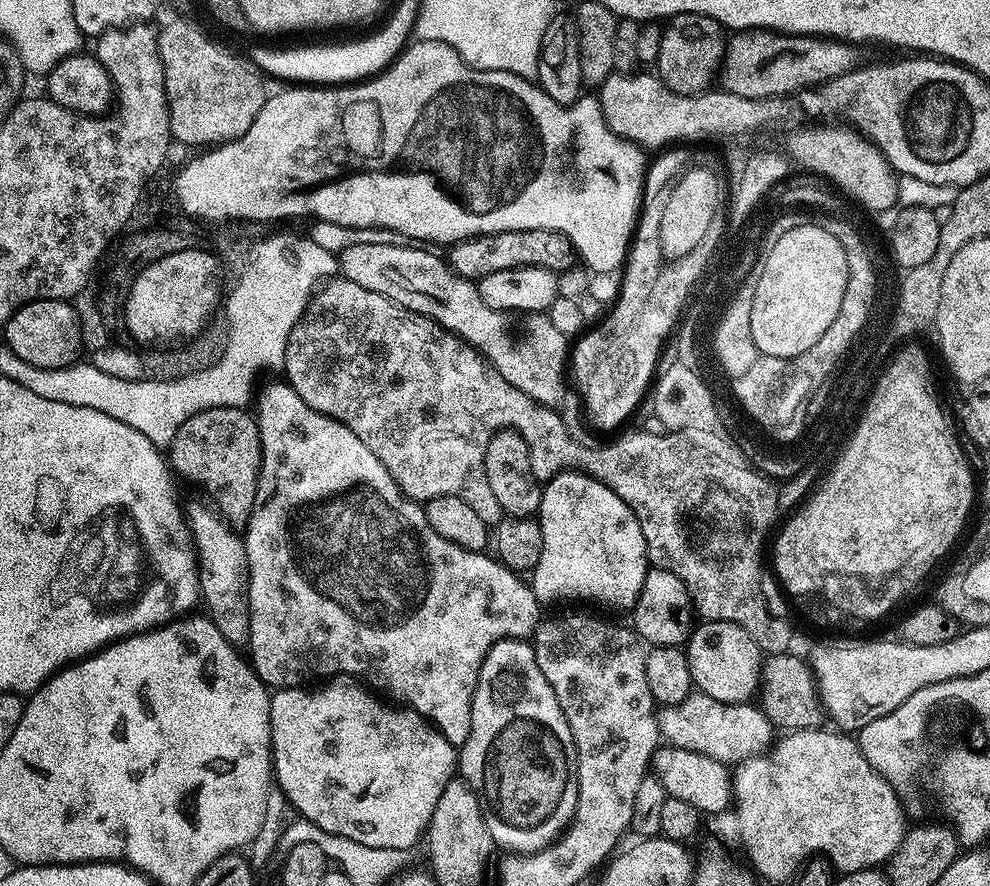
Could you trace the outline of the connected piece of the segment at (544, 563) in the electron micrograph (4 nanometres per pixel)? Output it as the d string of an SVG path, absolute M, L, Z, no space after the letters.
M560 470L552 478L540 493L542 558L530 573L533 594L541 602L597 600L612 608L635 608L650 567L638 518L614 490L594 476Z

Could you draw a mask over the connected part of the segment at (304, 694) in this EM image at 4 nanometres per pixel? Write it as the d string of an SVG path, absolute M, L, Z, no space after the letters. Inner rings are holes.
M332 678L316 687L320 686L321 688L316 688L313 692L307 692L309 689L301 686L299 688L282 688L271 693L270 726L272 727L272 762L275 783L284 791L285 798L300 811L297 813L303 819L314 822L314 826L318 826L330 834L350 838L354 842L362 842L362 846L415 849L415 844L419 840L421 843L422 837L428 831L428 823L434 814L434 806L438 806L438 798L442 798L442 790L446 790L446 786L457 775L457 749L449 744L446 737L428 723L423 716L418 715L407 706L393 706L391 703L385 702L379 695L369 691L359 679Z

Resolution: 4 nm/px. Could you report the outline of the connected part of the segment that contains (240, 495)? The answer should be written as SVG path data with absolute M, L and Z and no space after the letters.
M211 408L186 418L186 422L178 426L172 443L167 445L166 456L177 477L186 476L213 494L220 513L233 529L248 527L260 477L260 435L251 411Z

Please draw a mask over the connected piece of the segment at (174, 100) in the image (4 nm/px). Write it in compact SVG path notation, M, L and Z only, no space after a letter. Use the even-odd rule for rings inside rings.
M188 18L173 19L158 32L173 141L177 145L219 146L229 140L238 140L246 130L250 130L250 126L254 126L254 118L258 118L258 110L262 110L264 105L266 91L260 81L261 73L245 57L244 61L242 57L227 52L222 45L215 44L199 23L191 24Z

